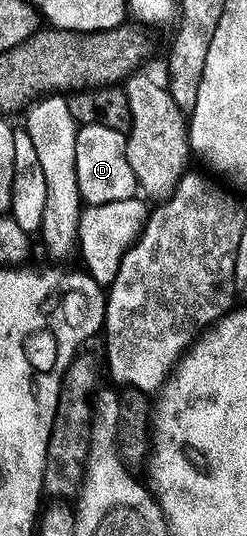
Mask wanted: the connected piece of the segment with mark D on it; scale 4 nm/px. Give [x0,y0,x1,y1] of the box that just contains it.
[76,125,139,207]

